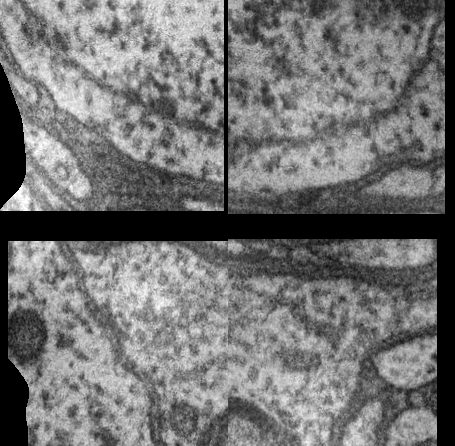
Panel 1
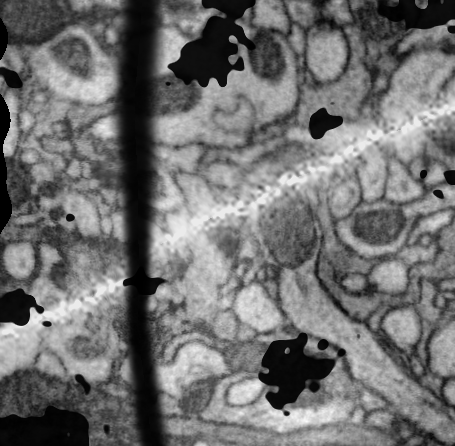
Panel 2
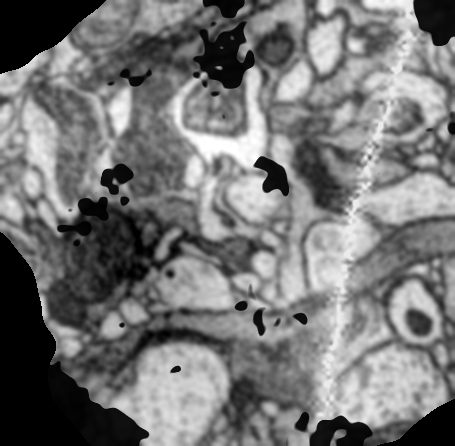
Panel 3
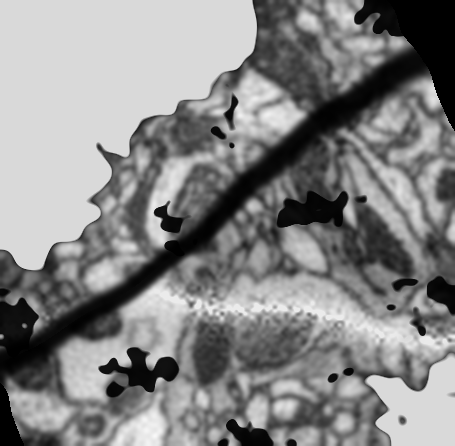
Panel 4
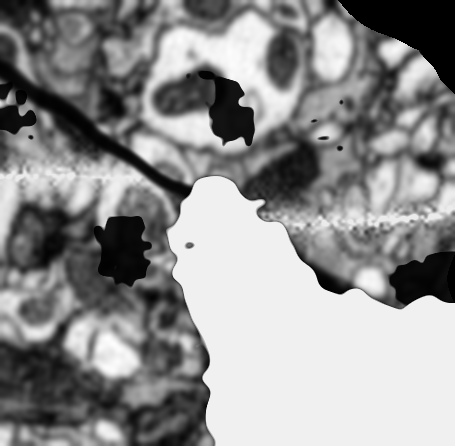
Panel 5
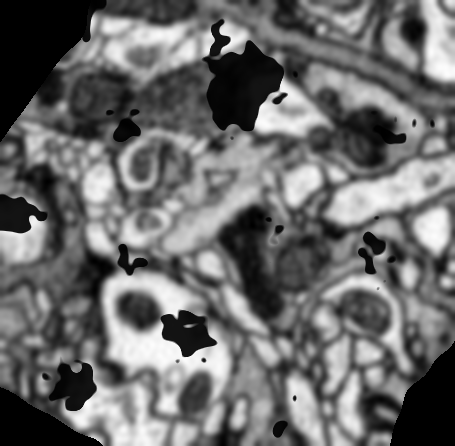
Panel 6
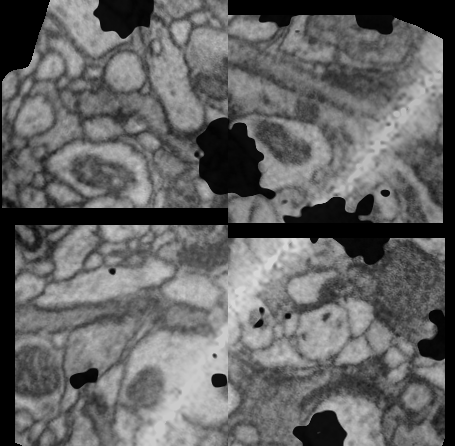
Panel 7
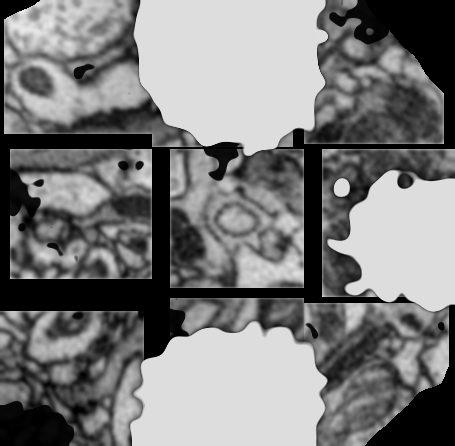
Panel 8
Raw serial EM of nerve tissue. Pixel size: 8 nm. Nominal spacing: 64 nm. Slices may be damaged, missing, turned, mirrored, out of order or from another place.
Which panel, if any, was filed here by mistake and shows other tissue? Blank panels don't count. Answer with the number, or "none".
1

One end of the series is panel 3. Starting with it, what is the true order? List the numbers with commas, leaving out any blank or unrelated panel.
3, 8, 7, 6, 2, 5, 4

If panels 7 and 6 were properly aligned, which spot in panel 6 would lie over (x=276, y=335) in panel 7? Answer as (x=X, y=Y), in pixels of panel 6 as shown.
(x=128, y=216)

